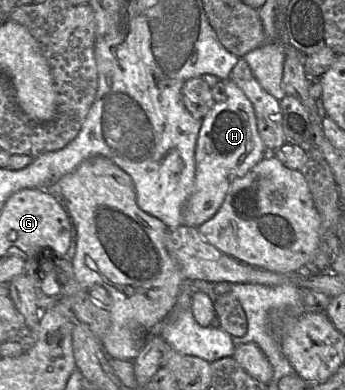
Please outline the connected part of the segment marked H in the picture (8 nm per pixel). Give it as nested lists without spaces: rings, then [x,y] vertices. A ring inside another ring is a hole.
[[[229,79],[225,81],[226,100],[215,103],[202,120],[195,150],[193,192],[182,210],[182,225],[199,227],[212,218],[222,205],[232,182],[244,176],[268,151],[259,135],[252,103]]]

